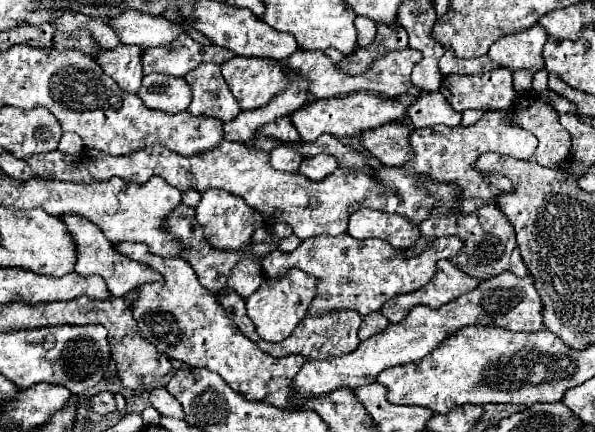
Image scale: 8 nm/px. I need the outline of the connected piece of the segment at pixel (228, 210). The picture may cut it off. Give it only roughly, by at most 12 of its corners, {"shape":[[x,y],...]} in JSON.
{"shape":[[206,190],[196,206],[216,250],[250,244],[264,218],[240,196]]}

